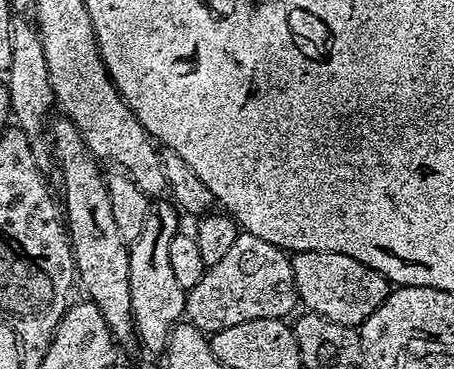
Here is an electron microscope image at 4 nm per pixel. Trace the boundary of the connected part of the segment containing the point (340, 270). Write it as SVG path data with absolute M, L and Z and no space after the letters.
M300 251L293 256L292 262L301 306L328 321L357 328L386 300L386 276L352 257L331 251Z

